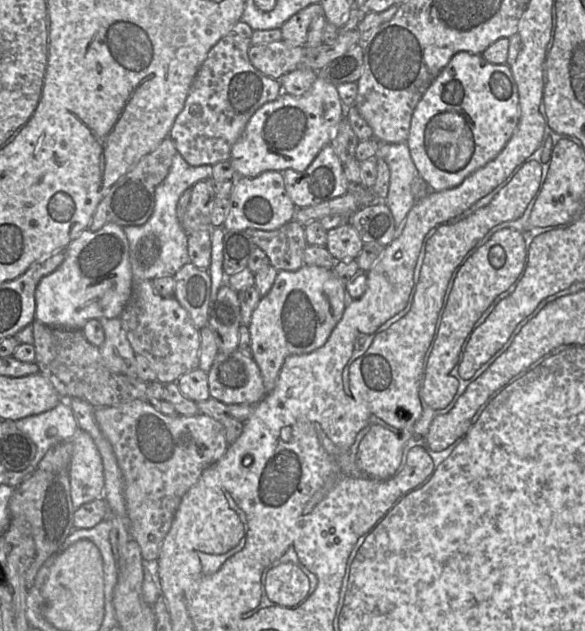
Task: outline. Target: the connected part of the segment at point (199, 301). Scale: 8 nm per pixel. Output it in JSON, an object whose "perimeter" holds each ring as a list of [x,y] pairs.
{"perimeter":[[[188,263],[173,276],[173,297],[188,312],[197,328],[207,327],[208,309],[212,297],[212,282],[207,270]]]}

